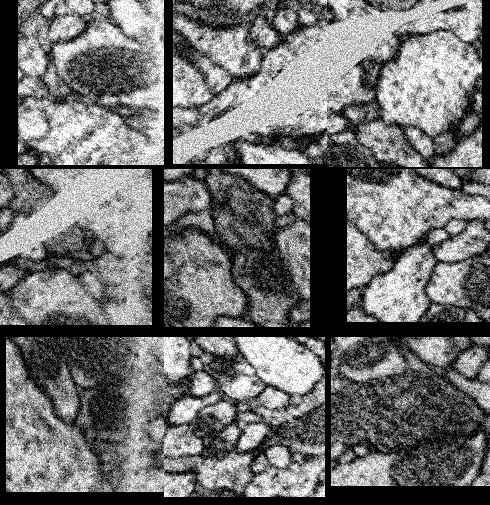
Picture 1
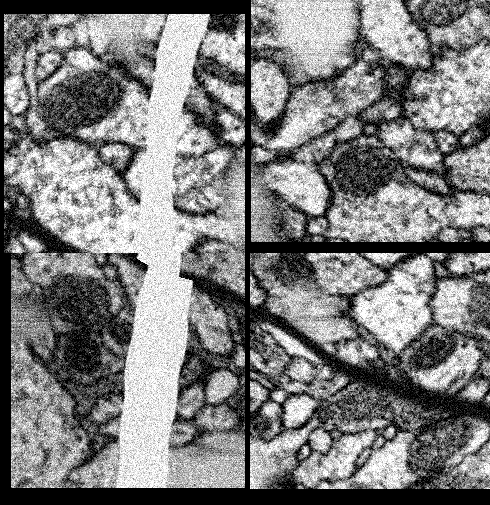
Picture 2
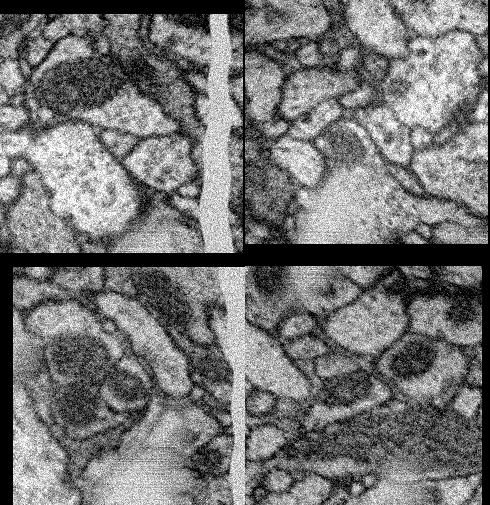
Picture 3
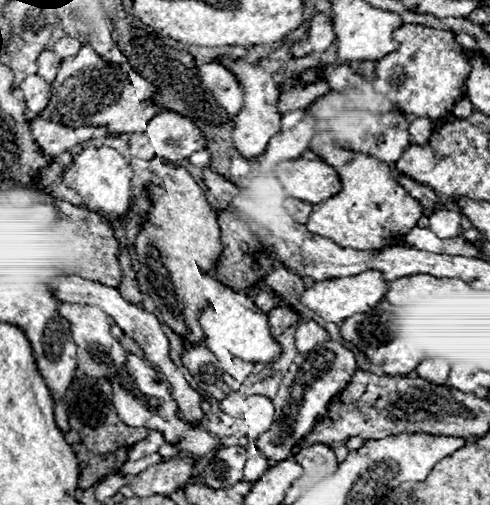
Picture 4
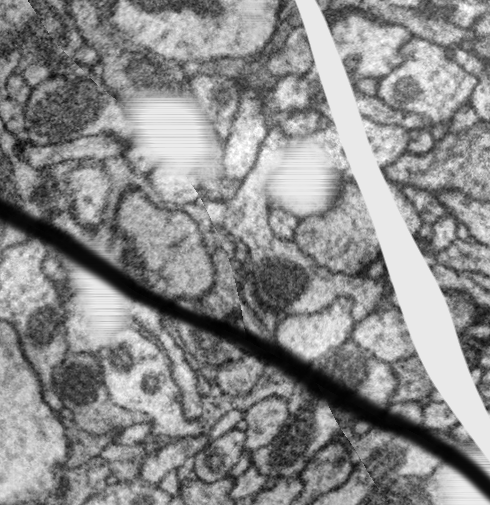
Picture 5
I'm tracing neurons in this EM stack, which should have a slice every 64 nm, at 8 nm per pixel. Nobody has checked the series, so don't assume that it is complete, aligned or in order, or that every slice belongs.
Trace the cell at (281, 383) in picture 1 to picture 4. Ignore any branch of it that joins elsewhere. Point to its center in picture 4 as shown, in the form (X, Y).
(233, 322)

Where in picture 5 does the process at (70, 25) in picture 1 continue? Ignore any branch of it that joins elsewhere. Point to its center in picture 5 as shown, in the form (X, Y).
(17, 90)

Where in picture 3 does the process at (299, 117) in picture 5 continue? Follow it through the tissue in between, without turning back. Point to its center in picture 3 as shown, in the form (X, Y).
(366, 93)

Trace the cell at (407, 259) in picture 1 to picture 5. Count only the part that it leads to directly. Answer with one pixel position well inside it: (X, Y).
(304, 340)

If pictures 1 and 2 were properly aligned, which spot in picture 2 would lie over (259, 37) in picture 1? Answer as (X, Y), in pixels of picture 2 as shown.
(283, 72)

